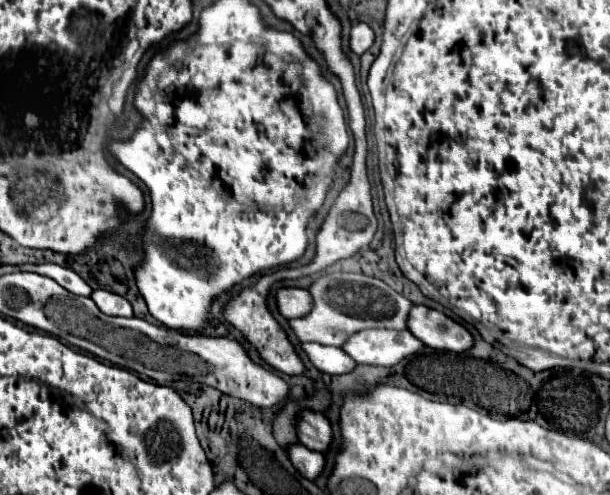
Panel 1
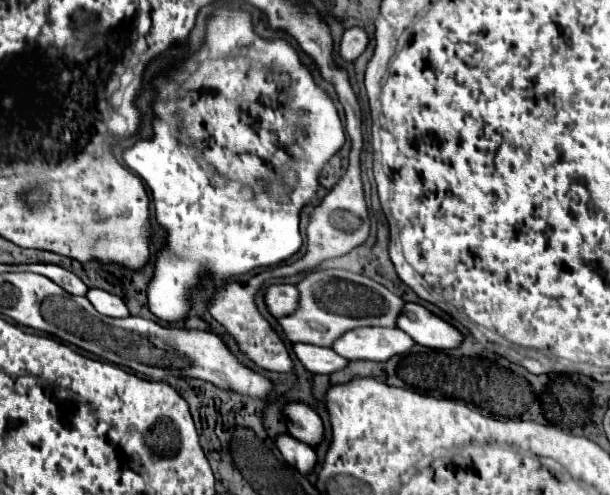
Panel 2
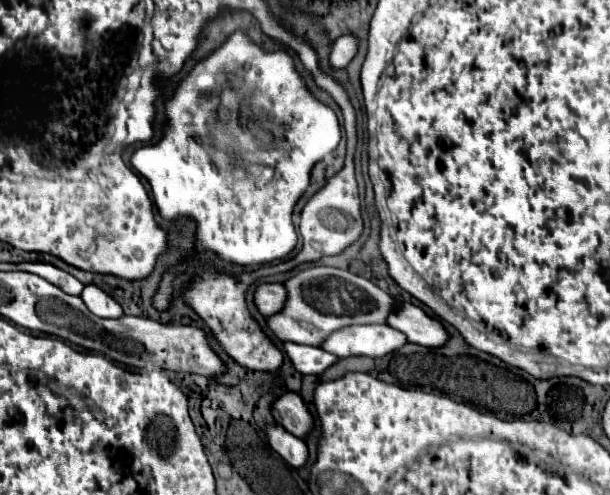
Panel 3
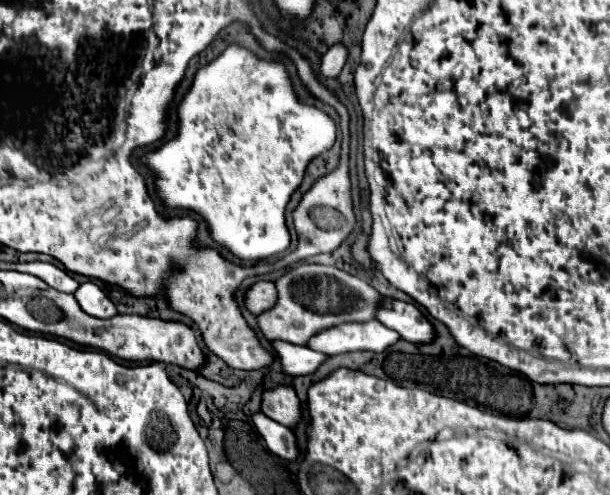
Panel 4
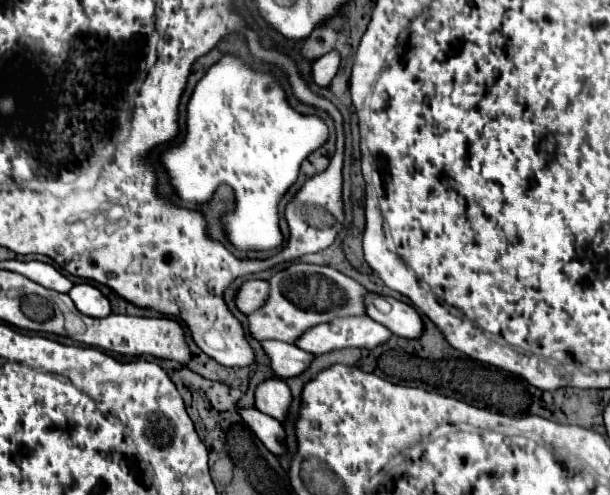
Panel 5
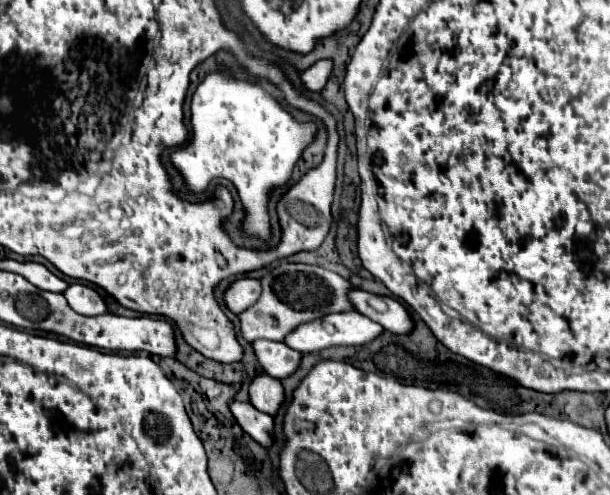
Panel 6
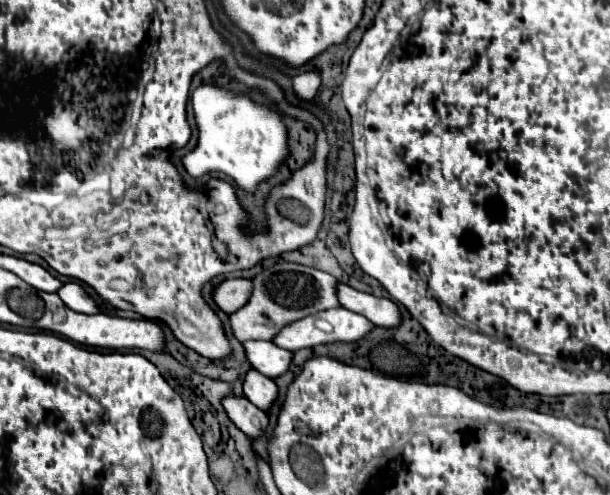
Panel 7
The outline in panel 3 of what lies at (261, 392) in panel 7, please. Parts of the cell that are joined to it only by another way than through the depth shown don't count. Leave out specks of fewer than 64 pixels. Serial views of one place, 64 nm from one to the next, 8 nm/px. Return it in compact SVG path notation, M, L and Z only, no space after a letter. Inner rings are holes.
M296 392L280 394L272 404L272 416L280 426L284 426L290 434L298 438L304 438L314 426L306 404Z

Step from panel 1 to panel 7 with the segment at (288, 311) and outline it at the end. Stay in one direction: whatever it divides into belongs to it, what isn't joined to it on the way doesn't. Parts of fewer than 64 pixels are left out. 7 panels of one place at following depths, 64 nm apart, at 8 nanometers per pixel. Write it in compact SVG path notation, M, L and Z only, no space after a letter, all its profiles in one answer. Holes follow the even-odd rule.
M230 278L220 282L214 292L212 292L212 300L216 302L216 306L226 312L232 314L238 308L244 306L244 302L248 302L252 292L252 282L250 280L242 280L242 278Z

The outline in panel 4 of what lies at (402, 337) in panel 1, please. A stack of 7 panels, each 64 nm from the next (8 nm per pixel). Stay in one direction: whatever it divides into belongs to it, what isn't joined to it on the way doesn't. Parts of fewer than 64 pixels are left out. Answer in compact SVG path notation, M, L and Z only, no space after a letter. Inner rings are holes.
M368 320L364 324L338 324L336 328L326 328L324 332L312 336L312 340L308 340L306 346L328 356L352 350L384 352L398 338L400 336L394 330L386 328L378 320Z

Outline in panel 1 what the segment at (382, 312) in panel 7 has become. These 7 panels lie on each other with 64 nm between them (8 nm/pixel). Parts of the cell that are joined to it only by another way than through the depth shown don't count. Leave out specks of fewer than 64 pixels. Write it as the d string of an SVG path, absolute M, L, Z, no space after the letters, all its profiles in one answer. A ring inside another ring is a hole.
M412 306L412 312L408 314L408 330L436 350L466 352L472 346L472 336L464 326L428 306Z

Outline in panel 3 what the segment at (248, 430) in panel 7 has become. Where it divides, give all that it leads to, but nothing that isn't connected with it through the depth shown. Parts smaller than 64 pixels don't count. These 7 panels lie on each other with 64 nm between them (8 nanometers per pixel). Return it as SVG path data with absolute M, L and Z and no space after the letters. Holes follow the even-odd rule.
M266 424L266 436L268 436L268 444L270 448L280 454L290 466L294 468L302 468L308 462L308 448L306 444L292 436L286 428L282 428L280 424Z

